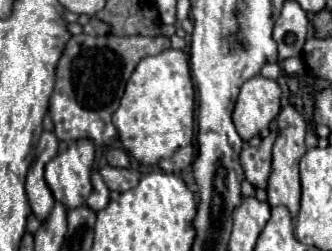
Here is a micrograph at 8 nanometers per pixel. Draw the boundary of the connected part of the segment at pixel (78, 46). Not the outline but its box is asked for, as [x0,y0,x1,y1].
[50,35,170,147]

